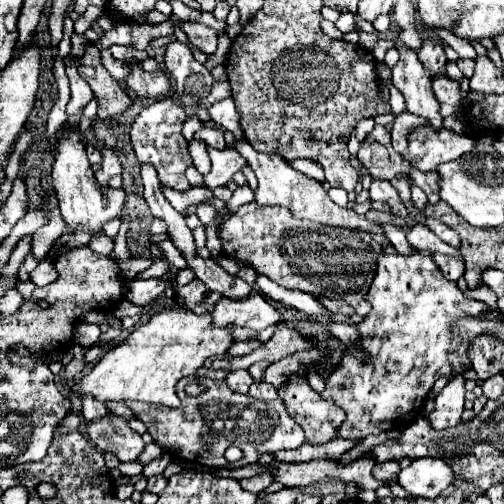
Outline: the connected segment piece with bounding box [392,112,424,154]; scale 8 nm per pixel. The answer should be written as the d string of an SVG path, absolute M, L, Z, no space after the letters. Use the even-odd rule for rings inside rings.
M402 112L400 116L396 116L396 120L392 124L392 146L394 146L394 150L402 154L408 148L408 134L422 124L424 124L424 120L420 120L418 116L412 116L408 112Z

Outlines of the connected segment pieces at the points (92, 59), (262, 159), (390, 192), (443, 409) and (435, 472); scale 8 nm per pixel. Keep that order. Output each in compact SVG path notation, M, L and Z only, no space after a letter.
M86 48L86 54L78 64L78 74L90 84L94 98L98 100L98 118L112 118L132 106L130 96L124 92L124 88L120 88L118 80L114 80L104 68L98 48Z
M238 140L236 150L248 160L248 166L254 170L254 174L258 178L258 190L254 192L256 194L256 204L260 204L260 206L284 206L292 212L294 218L308 218L308 220L324 224L324 226L338 226L338 228L350 228L350 230L364 230L364 232L372 232L372 234L382 234L382 228L378 224L366 220L364 216L356 214L350 208L336 206L328 198L324 186L318 180L308 178L302 172L296 172L282 156L256 152L246 140Z
M372 178L370 182L370 198L376 200L380 198L382 202L386 202L392 210L392 214L396 214L398 218L402 218L402 222L406 222L406 226L412 226L412 218L408 214L408 208L404 204L400 204L400 198L398 198L398 192L392 188L390 182L386 180L380 180L380 178Z
M454 376L448 386L436 396L434 410L428 414L428 422L432 430L446 430L462 420L464 410L464 378Z
M420 458L412 460L408 468L402 468L398 474L400 486L412 496L424 496L434 500L440 492L450 486L454 480L452 468L444 464L444 460Z

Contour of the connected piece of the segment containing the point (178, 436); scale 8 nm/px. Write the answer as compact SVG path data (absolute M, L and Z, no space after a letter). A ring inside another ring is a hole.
M206 382L206 392L200 396L188 396L184 390L178 392L180 406L168 408L160 404L144 402L126 402L138 420L148 428L148 434L162 446L164 452L174 458L182 458L202 466L228 466L224 452L228 446L238 446L244 452L244 458L238 466L258 462L264 452L278 452L288 448L298 448L304 444L304 430L296 420L286 412L280 398L272 402L254 400L246 394L232 392L226 382Z

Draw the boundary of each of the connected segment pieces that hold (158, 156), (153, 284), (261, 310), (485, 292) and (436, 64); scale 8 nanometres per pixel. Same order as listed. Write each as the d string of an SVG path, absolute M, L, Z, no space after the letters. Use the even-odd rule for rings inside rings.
M172 98L156 100L154 104L146 106L138 118L132 124L130 138L132 138L132 148L140 164L152 164L158 172L160 186L168 186L174 190L190 190L192 184L186 180L184 170L192 164L192 158L188 154L188 142L182 136L182 124L186 120L184 108L174 102Z
M150 278L150 280L132 280L126 284L126 300L132 304L144 308L154 298L158 298L166 288L166 282L162 278Z
M258 292L244 300L228 300L220 298L220 302L212 310L212 324L220 328L246 326L252 330L264 330L280 320L280 312L266 302L266 298Z
M480 284L480 286L476 286L476 288L468 288L466 296L474 298L474 300L480 300L480 302L484 302L484 304L490 304L492 308L496 306L496 294L494 294L486 284Z
M424 42L422 50L418 52L418 58L424 64L424 68L430 70L432 76L438 76L446 64L446 54L440 42Z

